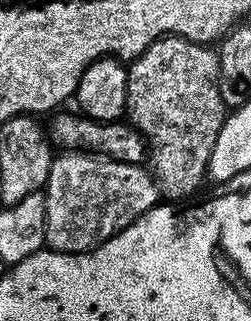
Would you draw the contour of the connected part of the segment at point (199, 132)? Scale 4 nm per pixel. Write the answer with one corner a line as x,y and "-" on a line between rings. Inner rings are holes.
163,36
131,61
126,85
126,116
147,141
151,175
169,201
180,202
205,182
216,138
228,115
220,97
218,55
207,45

